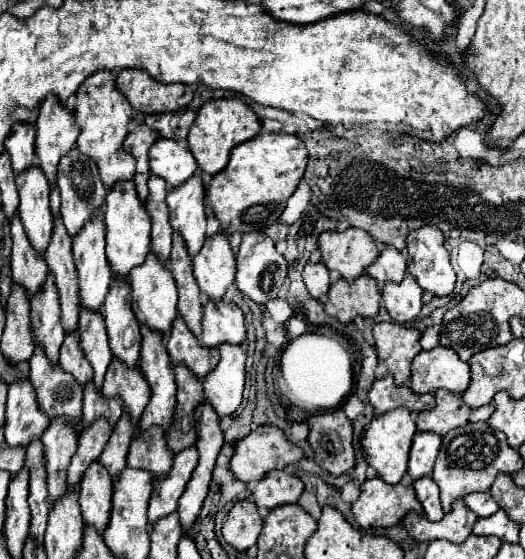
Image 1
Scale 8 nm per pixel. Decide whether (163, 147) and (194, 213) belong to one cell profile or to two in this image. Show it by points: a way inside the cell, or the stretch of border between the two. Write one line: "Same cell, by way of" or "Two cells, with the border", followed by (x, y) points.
Two cells, with the border (170, 188), (179, 186), (180, 184), (182, 184), (182, 182), (186, 182), (188, 178), (191, 178), (195, 174)

